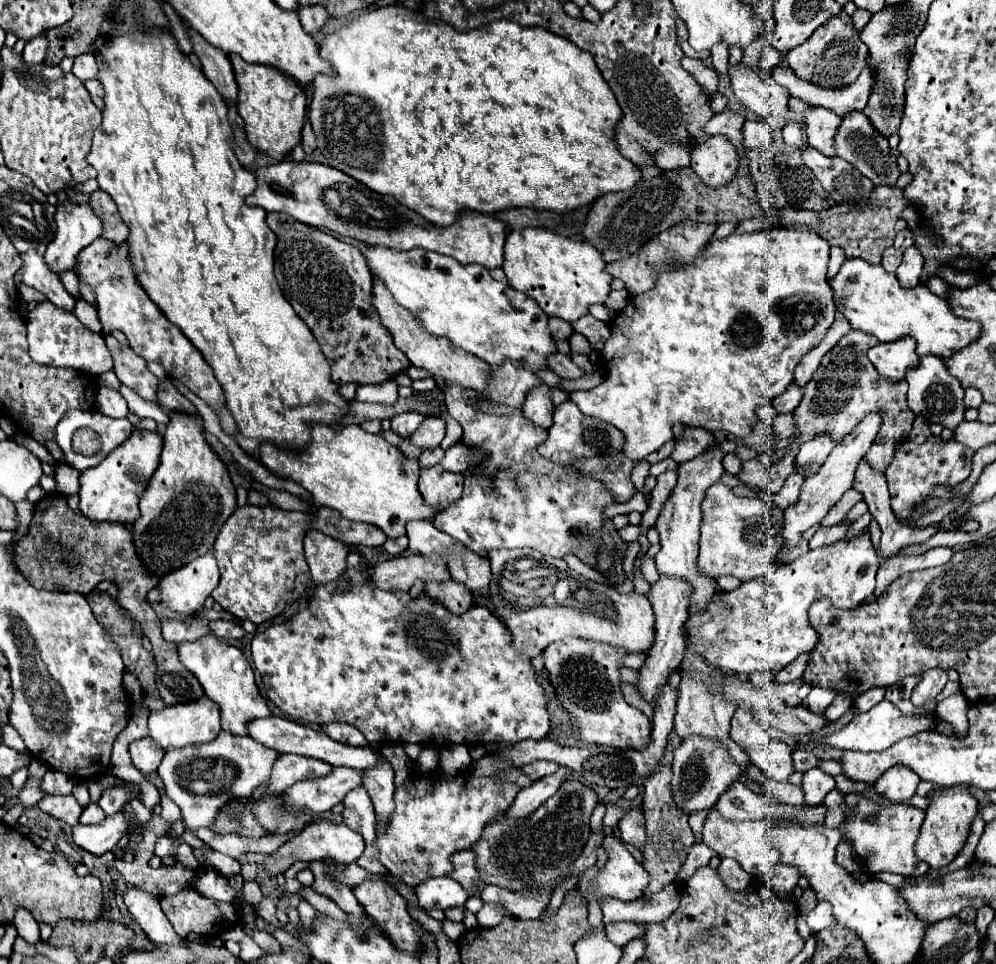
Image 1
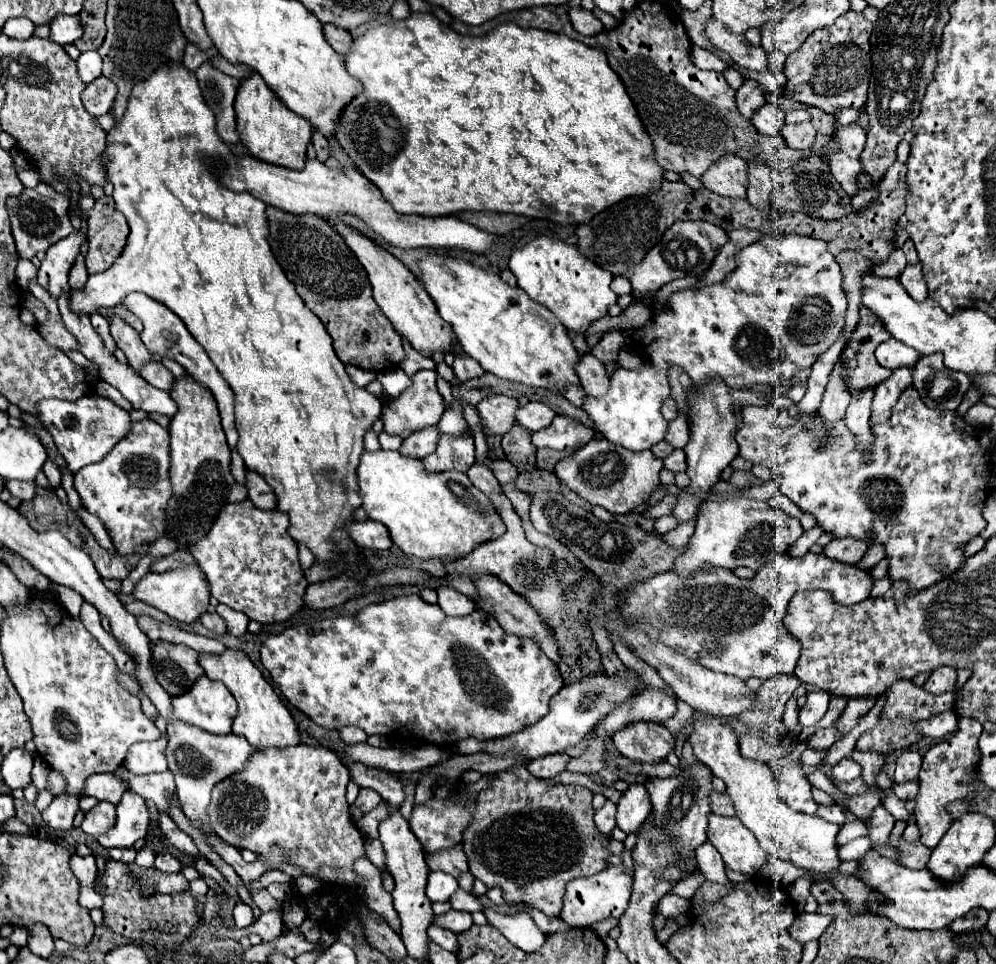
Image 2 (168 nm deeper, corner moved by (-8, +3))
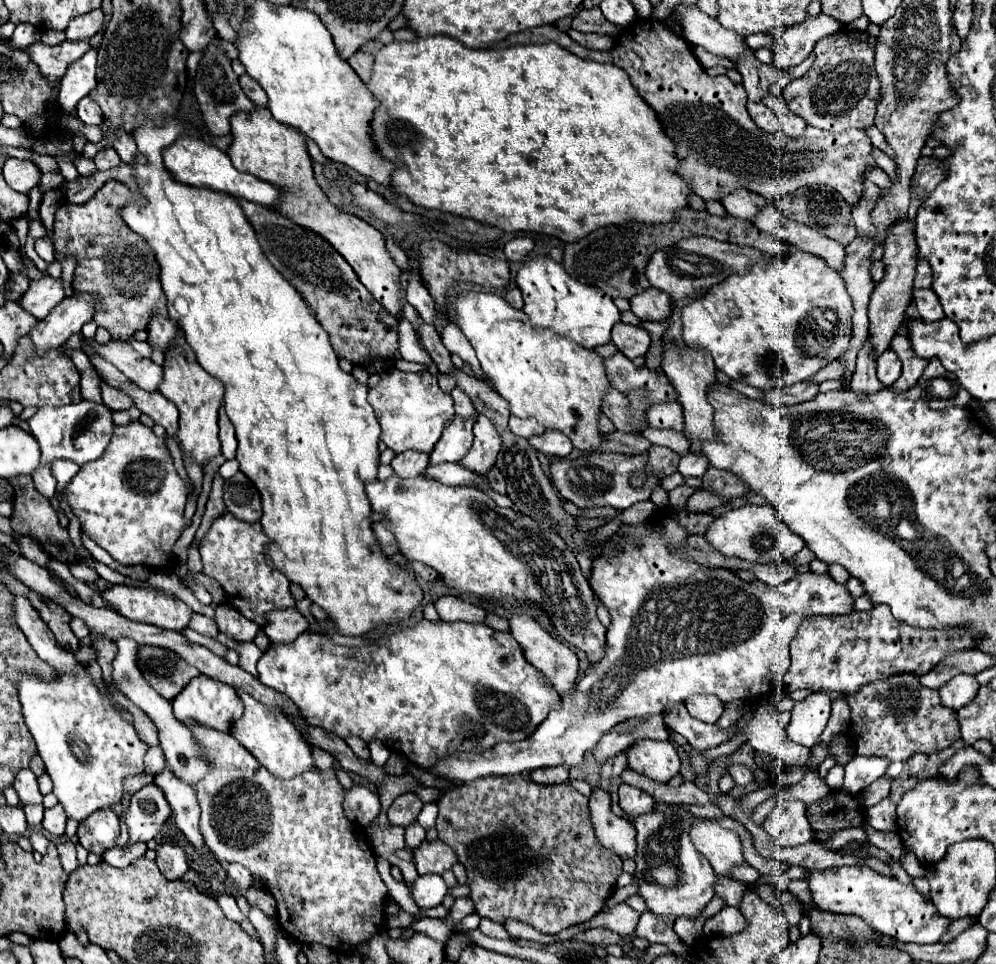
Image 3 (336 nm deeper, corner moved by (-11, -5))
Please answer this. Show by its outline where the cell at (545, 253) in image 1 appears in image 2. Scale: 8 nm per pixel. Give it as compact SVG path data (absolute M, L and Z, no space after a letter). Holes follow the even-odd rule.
M541 236L527 242L521 250L513 252L509 270L515 274L517 286L525 290L531 300L547 306L567 330L579 334L585 334L591 322L607 316L607 308L617 302L617 294L609 288L613 276L581 256L575 246L557 238Z

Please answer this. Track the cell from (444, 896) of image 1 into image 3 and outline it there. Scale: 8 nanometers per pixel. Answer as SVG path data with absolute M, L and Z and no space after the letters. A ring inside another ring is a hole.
M440 874L418 876L412 884L412 898L420 908L434 908L442 904L446 894L448 894L448 886Z

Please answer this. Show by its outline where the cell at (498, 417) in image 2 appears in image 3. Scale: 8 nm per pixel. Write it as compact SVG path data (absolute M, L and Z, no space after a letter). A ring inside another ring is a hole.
M478 414L476 422L474 422L474 436L476 438L474 438L472 452L468 452L468 456L464 460L460 460L460 464L472 472L486 474L496 462L502 440L500 440L492 420L484 414Z

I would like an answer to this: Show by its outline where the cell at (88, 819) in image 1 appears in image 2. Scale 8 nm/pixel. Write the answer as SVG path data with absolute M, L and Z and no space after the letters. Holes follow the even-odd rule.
M99 802L89 812L85 812L81 828L85 834L97 838L97 836L109 832L109 828L113 828L113 824L115 824L115 806L111 802Z

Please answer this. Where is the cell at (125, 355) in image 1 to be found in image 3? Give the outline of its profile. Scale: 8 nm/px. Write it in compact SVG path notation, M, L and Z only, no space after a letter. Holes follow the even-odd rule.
M110 180L82 206L62 202L54 220L56 254L60 258L74 256L78 260L72 280L74 292L100 292L100 296L104 296L104 308L96 312L94 322L106 328L118 342L130 342L138 328L146 328L148 312L152 312L154 306L166 316L154 254L148 244L144 244L144 238L136 236L124 220L120 220L120 208L128 200L136 200L136 194L132 194L126 184Z

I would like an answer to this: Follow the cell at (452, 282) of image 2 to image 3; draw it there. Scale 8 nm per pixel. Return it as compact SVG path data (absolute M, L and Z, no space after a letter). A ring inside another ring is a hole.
M460 292L454 306L458 328L474 346L484 374L510 404L512 414L534 416L546 428L564 432L578 450L590 452L600 446L598 414L610 382L604 376L602 358L594 350L586 350L550 328L536 328L524 310L516 310L490 292Z

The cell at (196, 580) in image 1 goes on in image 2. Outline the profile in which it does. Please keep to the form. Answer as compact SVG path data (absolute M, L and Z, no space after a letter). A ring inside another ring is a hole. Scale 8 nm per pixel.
M185 566L181 570L169 570L165 574L145 574L139 584L135 584L131 592L137 600L165 612L167 616L179 620L179 622L195 622L209 606L209 584L205 582L201 570L197 566Z

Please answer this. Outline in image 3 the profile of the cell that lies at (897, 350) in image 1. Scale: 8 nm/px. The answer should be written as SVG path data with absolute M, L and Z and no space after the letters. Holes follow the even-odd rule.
M894 350L884 352L884 356L880 356L876 360L876 364L878 364L876 366L876 374L878 374L878 378L880 378L880 382L884 386L894 384L900 378L900 374L902 374L902 364L900 364L898 354Z

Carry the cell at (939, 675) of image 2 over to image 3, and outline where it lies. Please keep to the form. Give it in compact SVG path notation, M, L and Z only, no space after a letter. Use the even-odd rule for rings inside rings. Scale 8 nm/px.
M958 674L952 680L948 680L944 686L940 686L938 694L940 694L944 706L958 710L976 696L978 688L980 688L980 684L974 680L974 676Z

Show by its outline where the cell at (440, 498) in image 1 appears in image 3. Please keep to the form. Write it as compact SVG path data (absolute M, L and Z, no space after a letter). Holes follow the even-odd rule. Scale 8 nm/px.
M454 416L452 424L446 428L442 440L430 452L432 466L444 464L444 462L460 462L470 452L472 442L474 442L474 432L472 432L474 420L476 420L476 416L472 420L460 420L458 416Z

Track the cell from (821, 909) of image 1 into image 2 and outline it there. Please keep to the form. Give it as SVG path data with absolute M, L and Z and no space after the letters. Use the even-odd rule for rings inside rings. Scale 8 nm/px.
M799 914L795 918L795 922L789 928L789 934L793 936L793 940L807 944L809 940L817 940L825 928L831 924L829 916L819 916L819 914Z

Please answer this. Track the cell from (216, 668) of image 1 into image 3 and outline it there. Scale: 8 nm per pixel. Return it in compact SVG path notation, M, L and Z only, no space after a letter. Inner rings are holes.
M236 688L236 694L244 702L244 714L236 724L232 726L232 736L264 766L272 772L276 778L294 778L298 774L304 774L306 770L314 768L314 760L310 756L310 746L304 744L302 734L286 720L284 714L278 712L278 708L268 708L262 702L256 702L254 696L248 696L246 690Z

